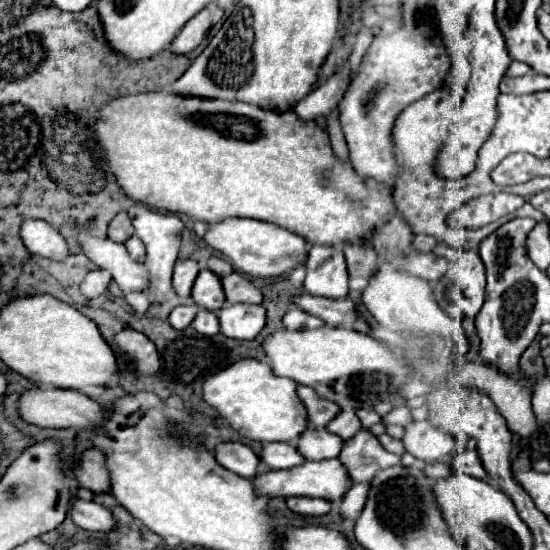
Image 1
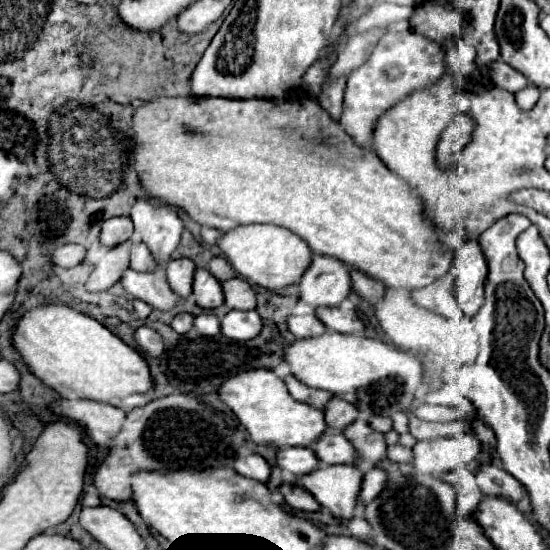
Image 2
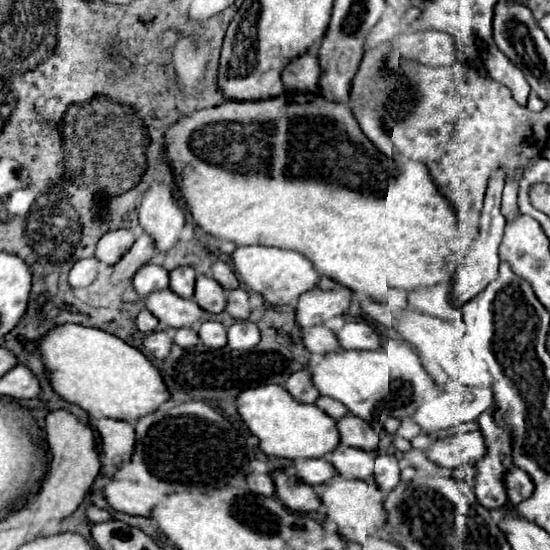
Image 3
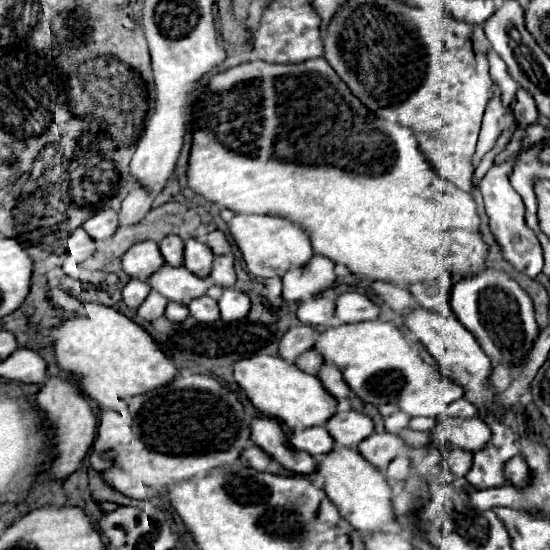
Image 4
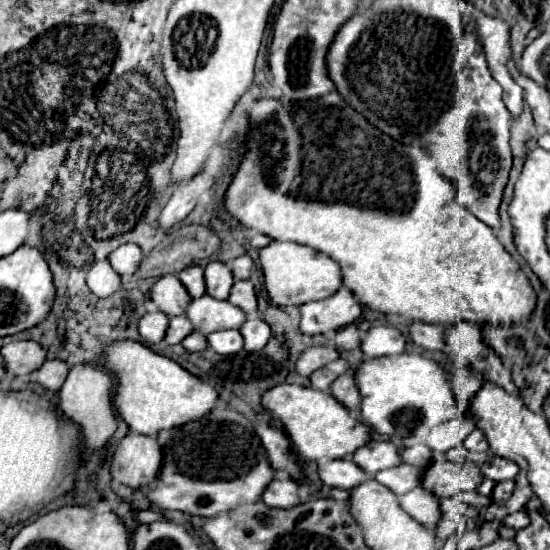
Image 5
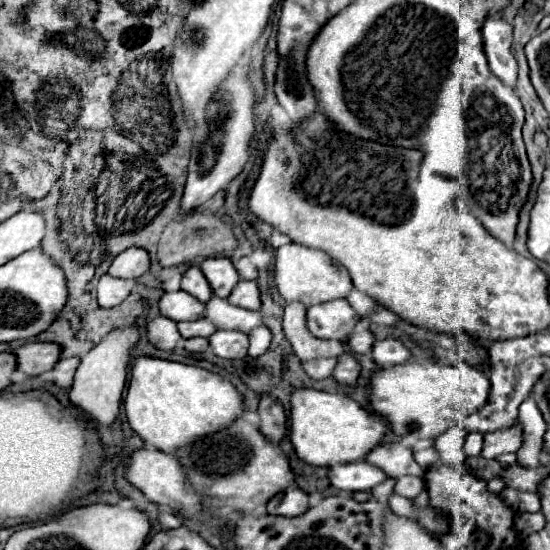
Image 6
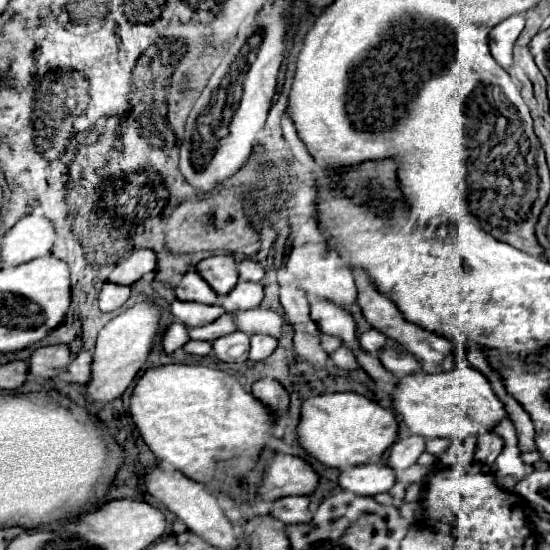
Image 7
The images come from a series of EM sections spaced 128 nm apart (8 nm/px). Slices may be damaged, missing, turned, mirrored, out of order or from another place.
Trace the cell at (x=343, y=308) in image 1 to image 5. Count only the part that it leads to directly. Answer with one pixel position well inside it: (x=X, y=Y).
(x=380, y=341)

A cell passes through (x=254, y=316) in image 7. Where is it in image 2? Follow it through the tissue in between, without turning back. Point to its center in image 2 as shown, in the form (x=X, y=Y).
(x=153, y=288)

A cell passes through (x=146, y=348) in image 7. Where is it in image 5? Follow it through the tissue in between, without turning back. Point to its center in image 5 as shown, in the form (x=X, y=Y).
(x=86, y=398)

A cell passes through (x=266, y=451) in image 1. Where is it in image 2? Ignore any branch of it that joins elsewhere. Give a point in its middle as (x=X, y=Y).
(x=296, y=461)

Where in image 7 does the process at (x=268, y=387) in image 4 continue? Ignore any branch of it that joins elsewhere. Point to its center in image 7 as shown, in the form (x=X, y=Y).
(x=344, y=431)

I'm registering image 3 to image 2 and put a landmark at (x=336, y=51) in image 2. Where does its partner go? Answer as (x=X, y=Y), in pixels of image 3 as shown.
(x=335, y=59)

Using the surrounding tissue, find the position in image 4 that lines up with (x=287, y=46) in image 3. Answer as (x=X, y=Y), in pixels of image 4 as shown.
(x=269, y=12)

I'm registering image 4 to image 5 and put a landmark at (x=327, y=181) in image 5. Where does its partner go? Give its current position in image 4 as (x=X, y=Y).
(x=310, y=154)

